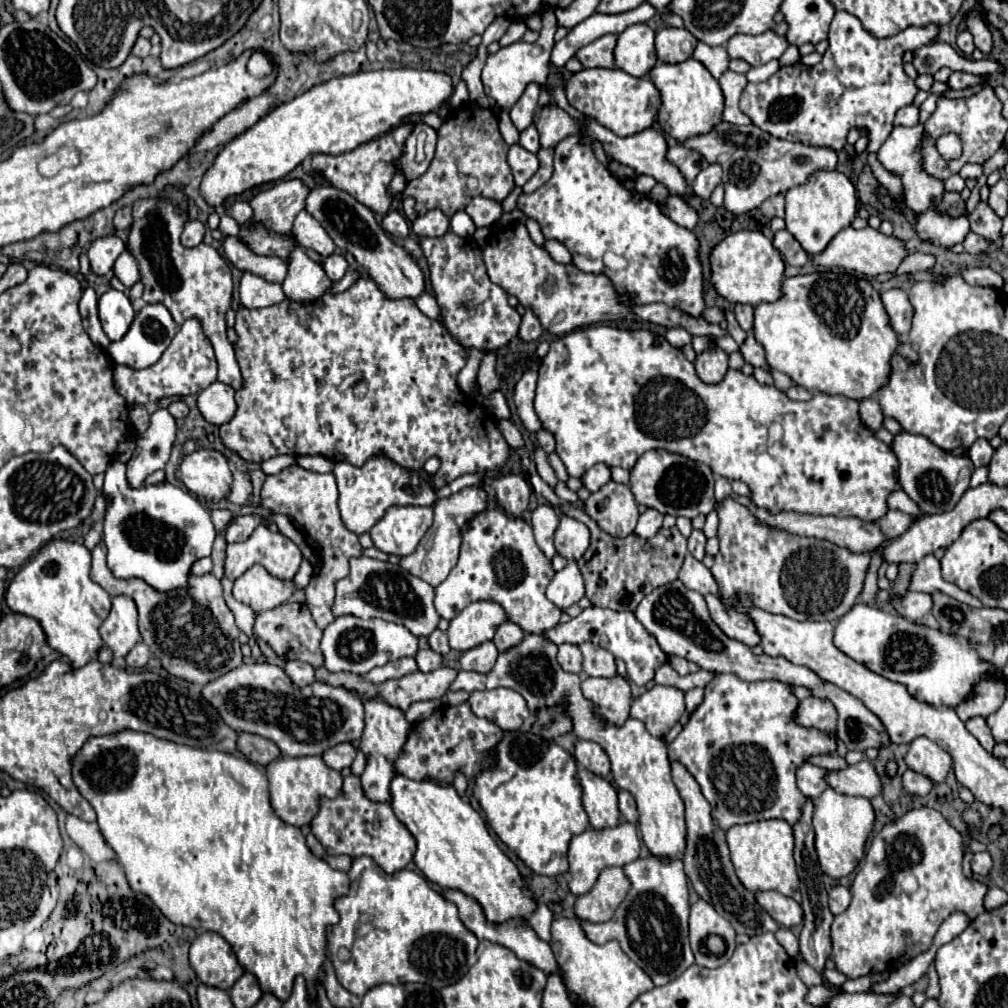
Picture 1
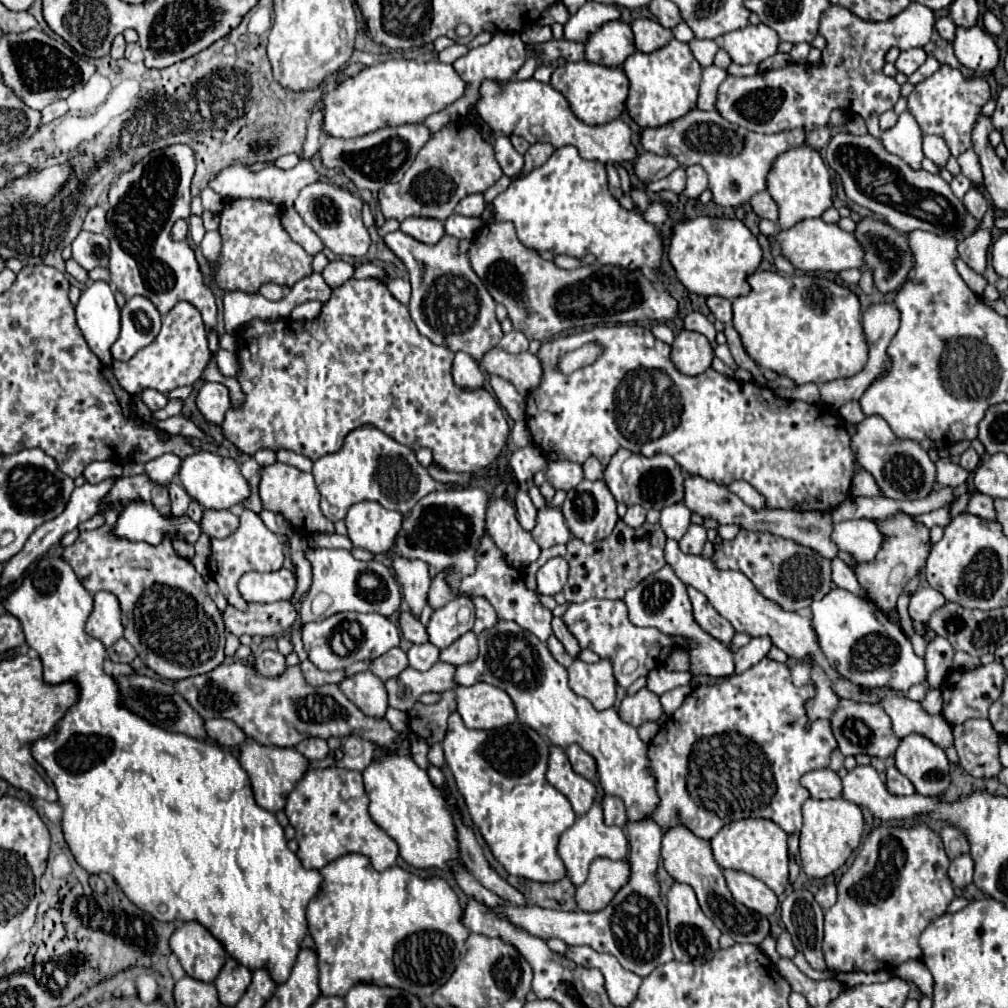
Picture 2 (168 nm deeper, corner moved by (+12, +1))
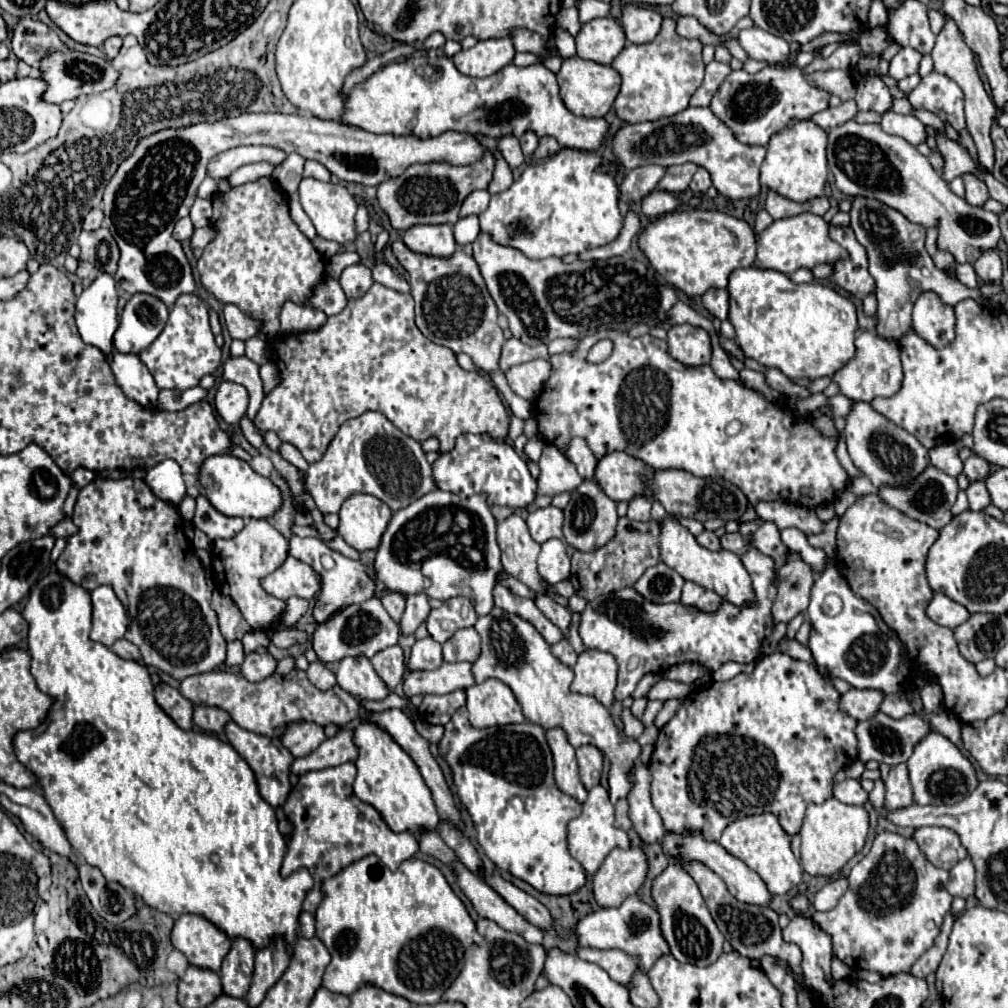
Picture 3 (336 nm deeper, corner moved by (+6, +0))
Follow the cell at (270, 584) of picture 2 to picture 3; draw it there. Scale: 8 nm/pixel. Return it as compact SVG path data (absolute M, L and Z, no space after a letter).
M288 557L280 569L260 579L262 589L276 599L288 601L292 595L312 599L320 591L320 579L312 567Z

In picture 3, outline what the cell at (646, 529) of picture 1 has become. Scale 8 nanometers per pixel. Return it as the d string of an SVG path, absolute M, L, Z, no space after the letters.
M636 497L628 503L626 517L632 521L650 521L650 507L652 507L650 497Z

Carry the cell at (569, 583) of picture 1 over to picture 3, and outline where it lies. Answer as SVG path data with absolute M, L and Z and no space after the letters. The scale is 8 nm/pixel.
M550 539L542 543L542 551L538 557L538 573L550 585L570 577L570 557L566 555L562 539Z

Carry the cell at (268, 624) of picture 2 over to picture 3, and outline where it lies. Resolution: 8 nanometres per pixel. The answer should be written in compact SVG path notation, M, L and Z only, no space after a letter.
M214 591L212 597L212 607L218 613L220 619L220 631L226 637L226 641L234 641L234 639L242 639L244 633L252 631L252 627L246 623L246 619L242 619L242 613L238 611L236 603L230 597L224 597L220 591Z

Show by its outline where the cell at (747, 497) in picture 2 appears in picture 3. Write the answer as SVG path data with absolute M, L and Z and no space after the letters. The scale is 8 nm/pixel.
M758 501L754 505L754 511L760 519L776 523L780 529L784 527L796 527L804 531L806 535L818 535L824 531L826 523L816 517L812 509L806 509L796 503L774 503L774 501Z

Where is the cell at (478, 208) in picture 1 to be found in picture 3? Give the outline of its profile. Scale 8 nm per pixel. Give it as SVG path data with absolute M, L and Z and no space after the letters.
M474 191L466 197L466 201L462 203L460 209L460 217L468 217L468 215L480 215L490 201L490 193L488 191Z

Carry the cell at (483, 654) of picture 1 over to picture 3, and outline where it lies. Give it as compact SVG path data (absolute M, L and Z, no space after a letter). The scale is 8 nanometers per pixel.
M474 627L456 631L444 645L444 661L474 663L480 655L480 635Z

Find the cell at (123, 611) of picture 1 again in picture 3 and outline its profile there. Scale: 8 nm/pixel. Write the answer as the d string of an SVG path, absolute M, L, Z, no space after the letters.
M96 587L92 593L92 631L90 639L112 647L114 641L122 639L128 629L128 615L112 587Z

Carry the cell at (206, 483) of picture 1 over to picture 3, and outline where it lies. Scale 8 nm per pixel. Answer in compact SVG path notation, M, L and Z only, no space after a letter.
M212 455L206 459L206 463L202 463L202 471L198 473L198 483L202 487L202 495L210 499L212 507L230 517L266 519L274 515L282 503L278 487L274 487L270 479L254 473L246 461L234 455Z

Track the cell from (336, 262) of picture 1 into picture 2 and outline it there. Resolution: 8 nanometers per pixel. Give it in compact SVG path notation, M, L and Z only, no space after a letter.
M334 260L334 262L330 262L330 264L326 266L326 270L322 272L322 276L324 276L324 280L328 282L330 288L342 286L344 282L348 282L348 280L352 278L352 274L354 274L354 266L348 264L348 262L344 262L344 260Z

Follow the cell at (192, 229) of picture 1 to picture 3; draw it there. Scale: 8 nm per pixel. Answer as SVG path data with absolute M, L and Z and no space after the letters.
M190 217L180 219L180 221L176 223L176 227L174 227L174 239L178 239L178 241L190 239L190 235L192 235L192 233L194 233L194 227L192 227Z

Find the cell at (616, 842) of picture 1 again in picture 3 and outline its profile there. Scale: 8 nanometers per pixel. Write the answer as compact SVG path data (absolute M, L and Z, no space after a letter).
M596 785L588 791L588 799L582 805L582 815L568 823L568 851L570 855L584 867L588 875L594 875L598 867L604 863L606 855L614 849L628 849L630 841L626 831L612 825L614 823L614 807L608 799L608 791L602 785Z

